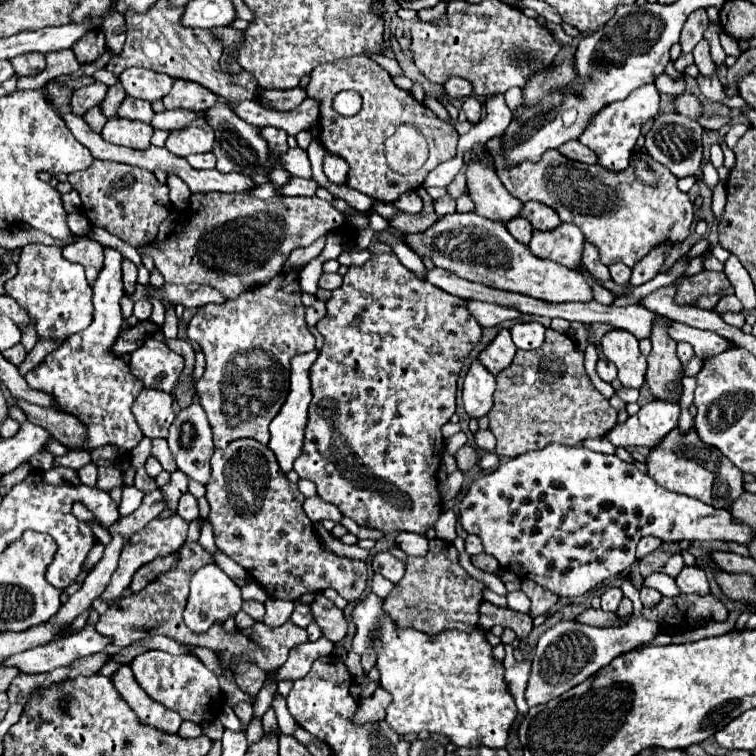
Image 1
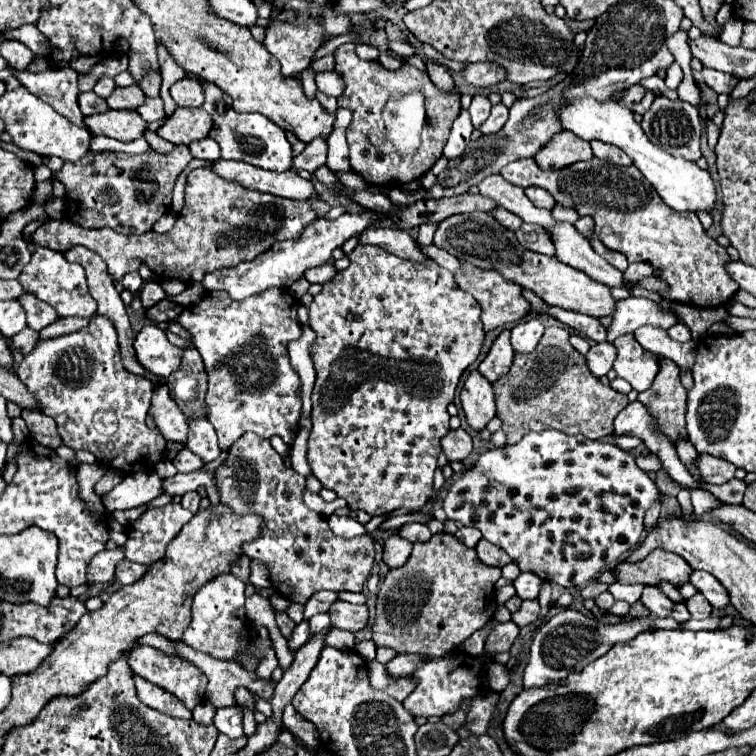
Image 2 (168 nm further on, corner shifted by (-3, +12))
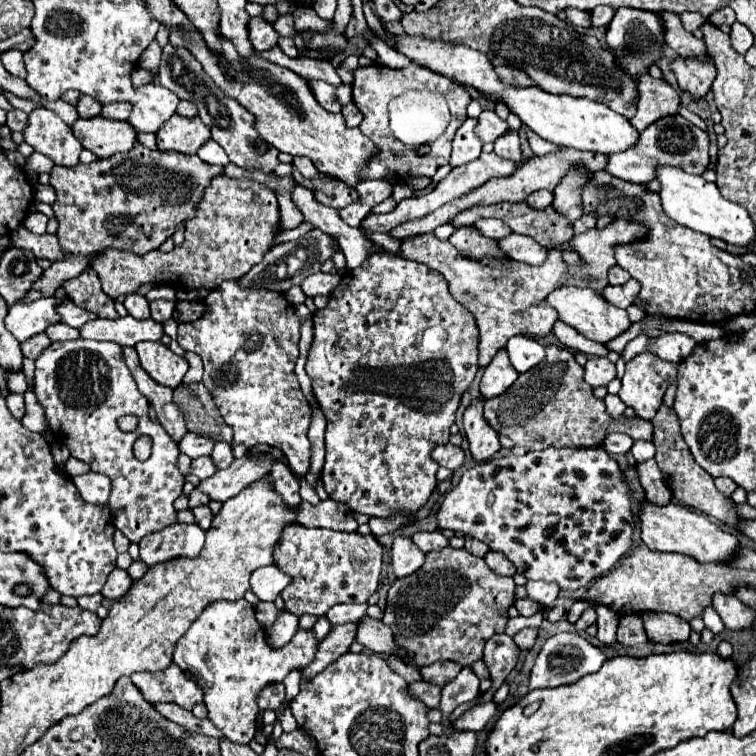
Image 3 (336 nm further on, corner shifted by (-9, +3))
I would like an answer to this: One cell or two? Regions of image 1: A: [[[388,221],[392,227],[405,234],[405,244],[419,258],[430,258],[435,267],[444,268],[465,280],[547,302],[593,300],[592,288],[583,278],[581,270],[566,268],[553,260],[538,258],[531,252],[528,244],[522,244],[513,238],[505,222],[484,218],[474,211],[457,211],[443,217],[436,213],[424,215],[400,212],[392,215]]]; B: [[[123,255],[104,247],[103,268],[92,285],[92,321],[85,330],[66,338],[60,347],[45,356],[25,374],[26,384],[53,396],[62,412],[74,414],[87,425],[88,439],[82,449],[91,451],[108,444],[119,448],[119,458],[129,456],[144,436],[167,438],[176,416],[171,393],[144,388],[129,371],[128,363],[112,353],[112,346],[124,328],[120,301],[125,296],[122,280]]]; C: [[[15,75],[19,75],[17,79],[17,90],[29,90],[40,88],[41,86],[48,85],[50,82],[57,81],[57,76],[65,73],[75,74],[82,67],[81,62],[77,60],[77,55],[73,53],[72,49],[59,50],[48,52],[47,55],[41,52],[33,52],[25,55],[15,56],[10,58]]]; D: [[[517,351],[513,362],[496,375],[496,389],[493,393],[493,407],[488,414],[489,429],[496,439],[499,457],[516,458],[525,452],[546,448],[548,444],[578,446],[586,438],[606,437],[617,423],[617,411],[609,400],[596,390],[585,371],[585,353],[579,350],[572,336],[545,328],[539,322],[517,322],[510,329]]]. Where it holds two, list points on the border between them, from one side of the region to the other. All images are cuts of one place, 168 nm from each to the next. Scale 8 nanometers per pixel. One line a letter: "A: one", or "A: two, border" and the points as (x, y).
A: two, border (440, 218), (422, 231), (411, 232), (405, 235)
B: two, border (144, 388), (132, 401), (130, 408), (138, 428), (144, 435)
C: two, border (46, 55), (45, 64), (41, 71), (35, 74), (19, 76)
D: two, border (546, 329), (543, 341), (538, 347), (518, 349)

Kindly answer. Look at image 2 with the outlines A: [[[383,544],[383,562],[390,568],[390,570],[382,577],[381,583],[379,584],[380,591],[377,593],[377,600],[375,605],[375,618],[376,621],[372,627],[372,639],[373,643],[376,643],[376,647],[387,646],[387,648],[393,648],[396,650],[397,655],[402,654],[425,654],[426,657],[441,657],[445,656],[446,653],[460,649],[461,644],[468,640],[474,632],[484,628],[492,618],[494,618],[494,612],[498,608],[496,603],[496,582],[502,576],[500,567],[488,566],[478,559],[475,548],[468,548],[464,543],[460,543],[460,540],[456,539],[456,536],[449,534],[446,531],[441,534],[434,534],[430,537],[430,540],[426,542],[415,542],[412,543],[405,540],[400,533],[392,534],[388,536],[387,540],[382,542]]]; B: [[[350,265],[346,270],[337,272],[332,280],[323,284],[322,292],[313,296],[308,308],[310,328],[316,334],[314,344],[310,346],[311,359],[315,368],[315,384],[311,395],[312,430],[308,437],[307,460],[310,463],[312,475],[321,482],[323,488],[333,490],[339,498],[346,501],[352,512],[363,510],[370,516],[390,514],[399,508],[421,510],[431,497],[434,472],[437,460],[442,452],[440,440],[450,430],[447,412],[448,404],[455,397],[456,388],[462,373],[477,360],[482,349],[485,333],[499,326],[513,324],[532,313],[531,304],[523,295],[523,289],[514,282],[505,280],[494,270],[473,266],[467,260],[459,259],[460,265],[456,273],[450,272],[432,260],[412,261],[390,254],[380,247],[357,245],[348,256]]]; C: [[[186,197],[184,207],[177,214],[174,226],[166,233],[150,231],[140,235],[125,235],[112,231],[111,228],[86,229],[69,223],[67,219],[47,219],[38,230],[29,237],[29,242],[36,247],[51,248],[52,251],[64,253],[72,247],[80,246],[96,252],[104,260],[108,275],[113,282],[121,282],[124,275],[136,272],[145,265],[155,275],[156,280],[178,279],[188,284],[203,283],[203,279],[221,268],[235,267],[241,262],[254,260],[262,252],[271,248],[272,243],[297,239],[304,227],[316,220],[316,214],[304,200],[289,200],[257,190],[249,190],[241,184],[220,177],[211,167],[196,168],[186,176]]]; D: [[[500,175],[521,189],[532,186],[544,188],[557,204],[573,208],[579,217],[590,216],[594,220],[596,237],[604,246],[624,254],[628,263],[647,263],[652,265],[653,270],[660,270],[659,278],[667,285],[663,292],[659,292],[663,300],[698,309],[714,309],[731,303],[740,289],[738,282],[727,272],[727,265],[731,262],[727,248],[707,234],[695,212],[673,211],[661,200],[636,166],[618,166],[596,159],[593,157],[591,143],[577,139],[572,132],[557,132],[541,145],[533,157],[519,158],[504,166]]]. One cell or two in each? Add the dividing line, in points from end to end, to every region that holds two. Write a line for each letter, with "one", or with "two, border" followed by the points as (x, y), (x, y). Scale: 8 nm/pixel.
A: two, border (413, 543), (405, 562), (390, 569)
B: two, border (453, 273), (455, 282), (467, 291), (479, 305), (479, 319), (484, 333)
C: one
D: two, border (533, 157), (532, 159), (542, 170), (559, 169), (575, 161), (587, 160), (592, 157)

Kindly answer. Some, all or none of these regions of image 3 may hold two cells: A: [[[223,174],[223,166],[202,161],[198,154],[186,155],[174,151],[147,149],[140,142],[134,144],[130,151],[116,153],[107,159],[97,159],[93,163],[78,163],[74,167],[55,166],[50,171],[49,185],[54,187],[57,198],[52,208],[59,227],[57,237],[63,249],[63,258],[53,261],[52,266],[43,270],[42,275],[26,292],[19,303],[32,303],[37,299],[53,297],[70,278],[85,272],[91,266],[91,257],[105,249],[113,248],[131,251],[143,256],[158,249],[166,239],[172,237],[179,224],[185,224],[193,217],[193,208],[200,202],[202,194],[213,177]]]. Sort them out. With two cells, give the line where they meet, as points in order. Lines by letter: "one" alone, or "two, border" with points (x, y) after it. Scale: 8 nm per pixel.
A: one

